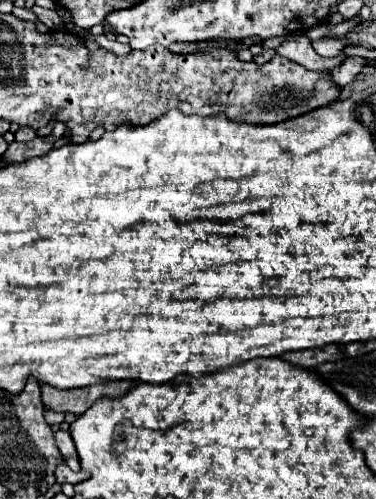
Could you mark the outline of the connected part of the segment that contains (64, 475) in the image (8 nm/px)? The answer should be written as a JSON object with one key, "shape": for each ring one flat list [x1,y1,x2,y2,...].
{"shape":[[61,463,57,469,55,469,55,477,57,477,57,483,81,483,85,479,89,479,89,473,87,471,71,471,65,463]]}

